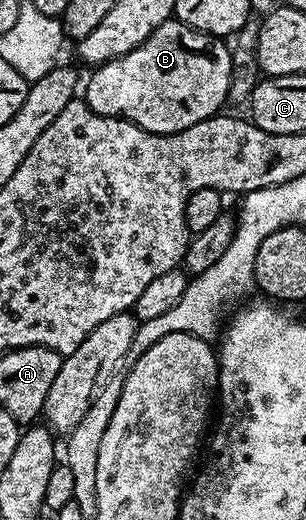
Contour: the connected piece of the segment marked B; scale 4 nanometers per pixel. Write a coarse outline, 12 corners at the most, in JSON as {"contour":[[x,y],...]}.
{"contour":[[165,20],[86,104],[149,132],[223,111],[230,48]]}

